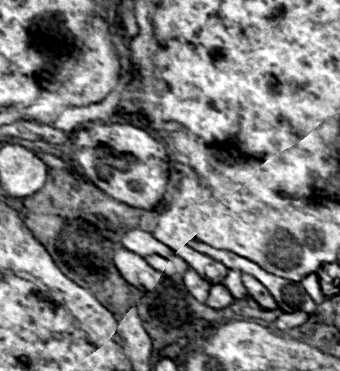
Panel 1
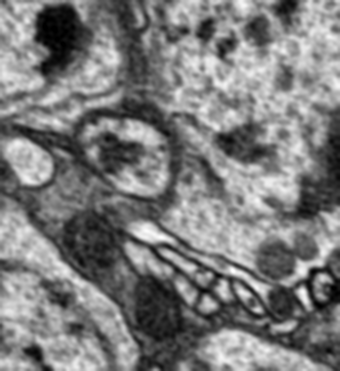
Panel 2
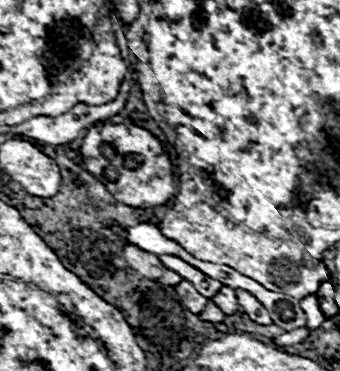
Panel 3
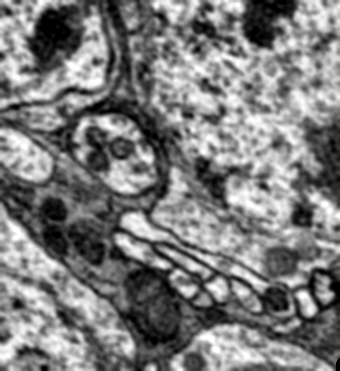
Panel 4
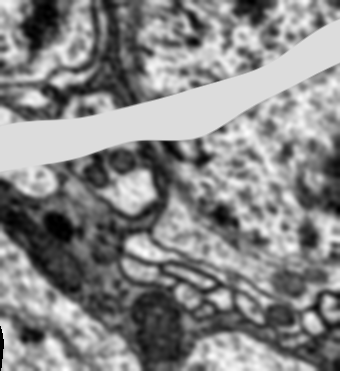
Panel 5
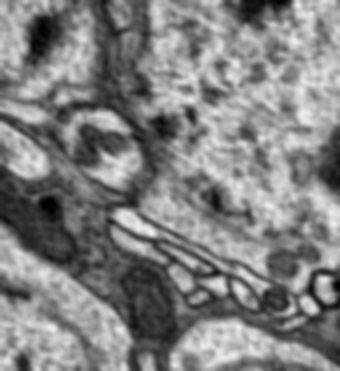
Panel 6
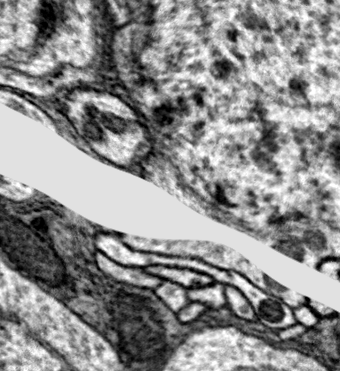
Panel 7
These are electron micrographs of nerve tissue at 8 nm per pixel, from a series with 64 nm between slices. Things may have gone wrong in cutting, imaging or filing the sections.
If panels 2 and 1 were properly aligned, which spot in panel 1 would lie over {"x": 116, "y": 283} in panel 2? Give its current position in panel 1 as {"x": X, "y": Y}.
{"x": 106, "y": 291}

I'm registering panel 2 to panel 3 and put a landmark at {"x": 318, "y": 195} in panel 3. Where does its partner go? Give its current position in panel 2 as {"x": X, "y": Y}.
{"x": 324, "y": 205}

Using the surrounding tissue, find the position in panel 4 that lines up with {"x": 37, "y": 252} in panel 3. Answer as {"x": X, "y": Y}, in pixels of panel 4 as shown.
{"x": 31, "y": 242}

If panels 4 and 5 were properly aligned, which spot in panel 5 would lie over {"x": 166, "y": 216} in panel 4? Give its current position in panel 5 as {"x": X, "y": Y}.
{"x": 173, "y": 236}

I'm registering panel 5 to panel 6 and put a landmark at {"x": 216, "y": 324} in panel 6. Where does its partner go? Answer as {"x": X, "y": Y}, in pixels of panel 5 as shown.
{"x": 219, "y": 334}

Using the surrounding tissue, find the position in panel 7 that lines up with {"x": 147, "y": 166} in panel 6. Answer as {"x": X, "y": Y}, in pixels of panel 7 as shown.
{"x": 153, "y": 151}

